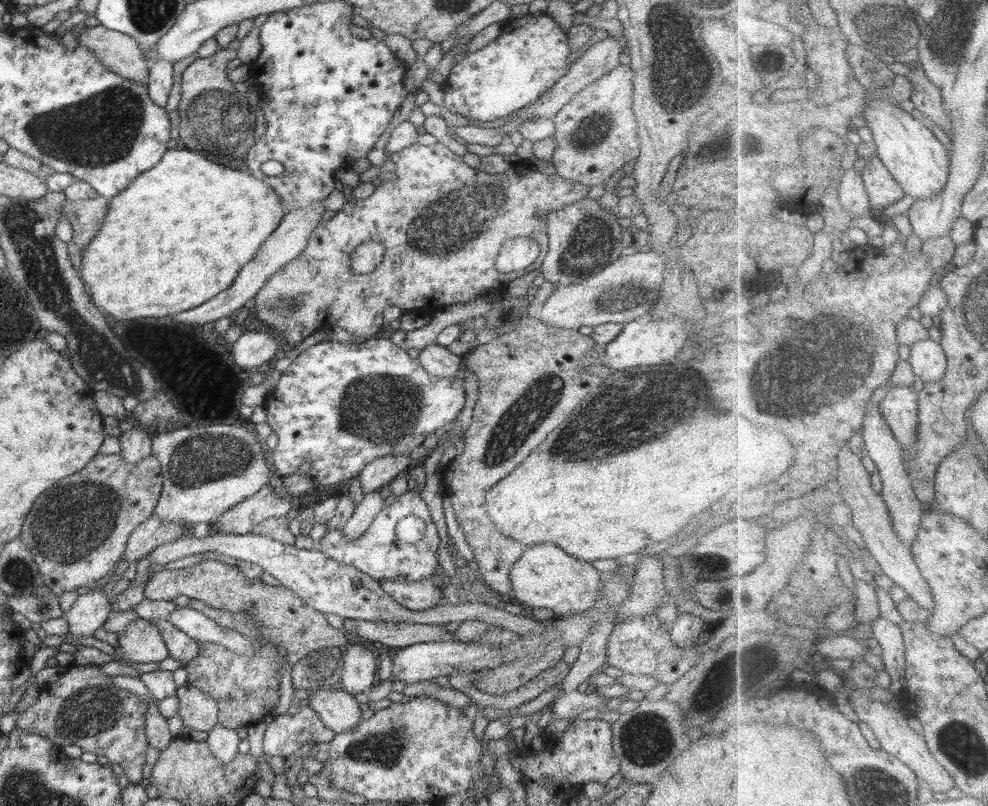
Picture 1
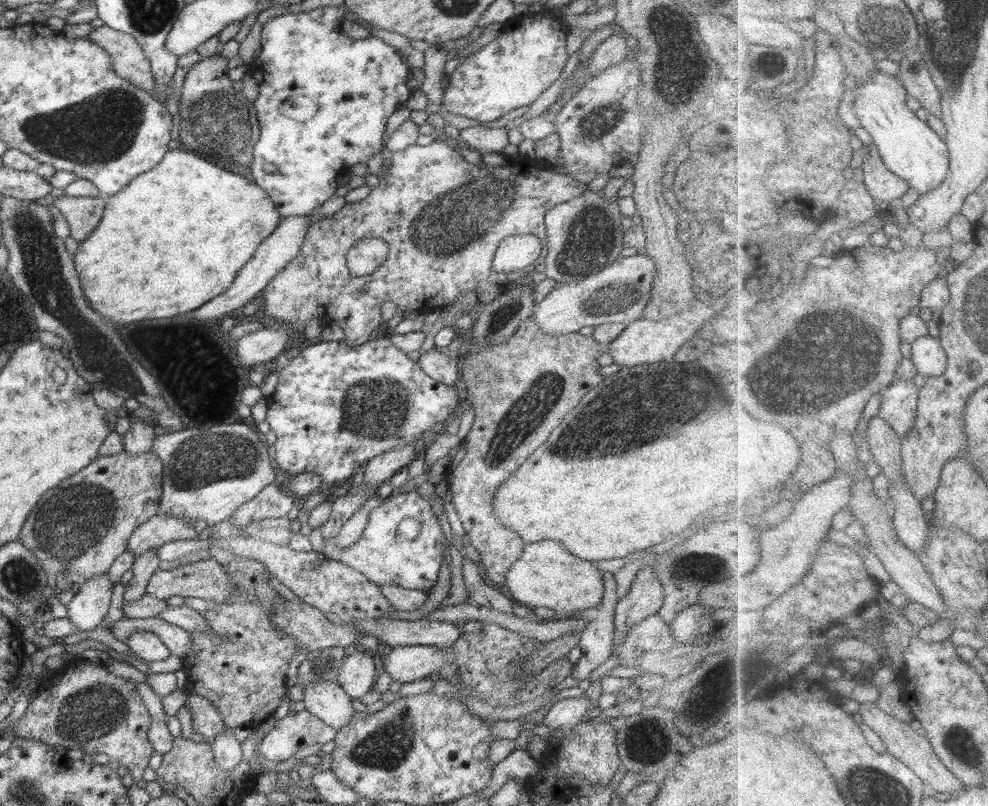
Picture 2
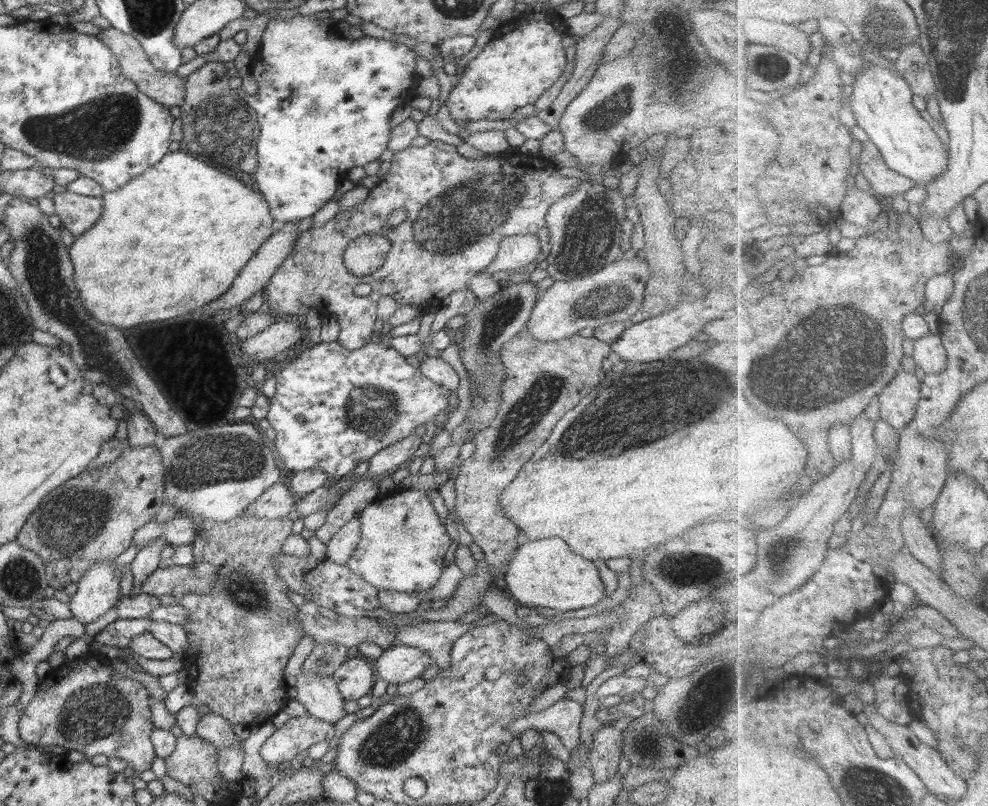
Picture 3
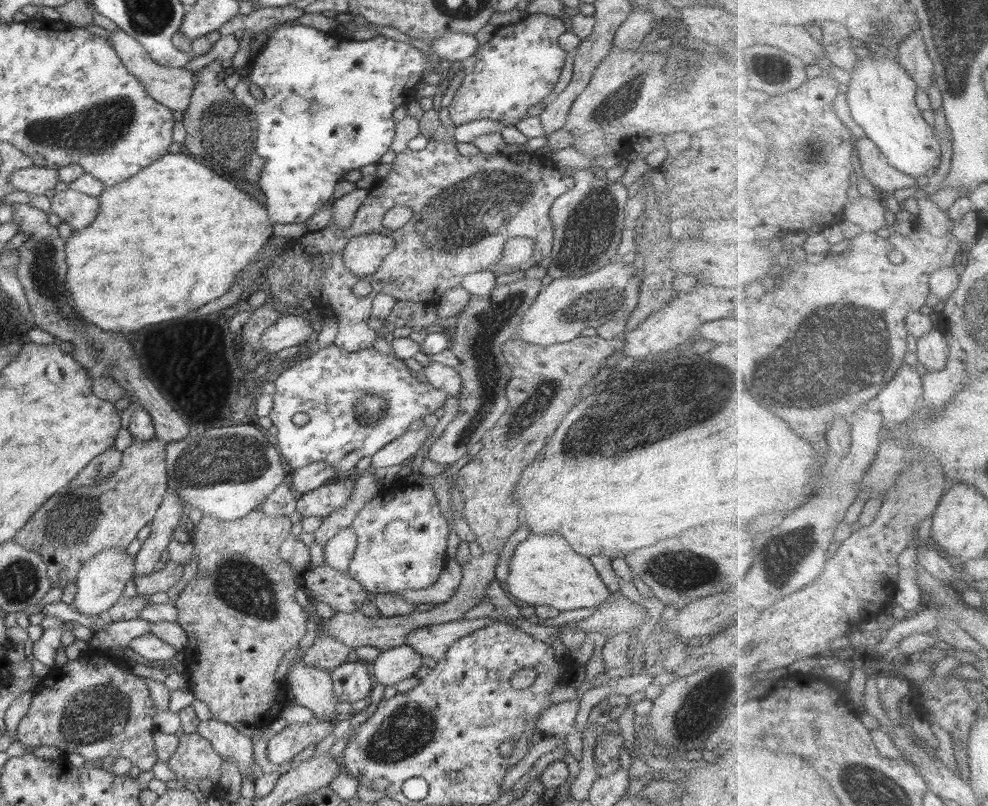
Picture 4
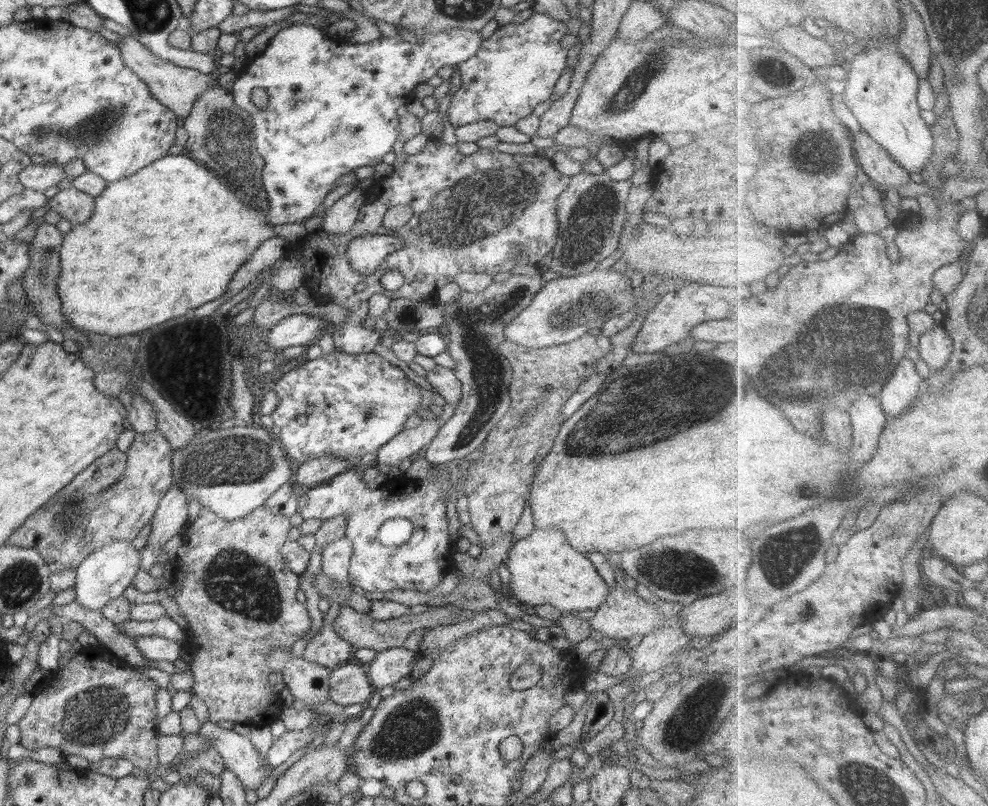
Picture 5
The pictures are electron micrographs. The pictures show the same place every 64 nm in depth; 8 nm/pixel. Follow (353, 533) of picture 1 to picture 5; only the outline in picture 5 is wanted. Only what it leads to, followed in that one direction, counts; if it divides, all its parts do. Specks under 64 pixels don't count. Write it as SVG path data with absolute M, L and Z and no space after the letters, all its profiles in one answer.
M342 536L342 538L330 542L322 550L321 573L340 587L348 587L350 555L352 554L352 540L348 536Z

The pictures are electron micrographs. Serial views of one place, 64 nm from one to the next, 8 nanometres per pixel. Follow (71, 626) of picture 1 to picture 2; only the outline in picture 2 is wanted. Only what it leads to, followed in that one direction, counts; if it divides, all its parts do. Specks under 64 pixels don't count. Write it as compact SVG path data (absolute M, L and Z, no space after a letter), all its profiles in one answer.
M104 572L86 580L67 606L68 619L78 630L94 630L110 610L112 589L116 584Z

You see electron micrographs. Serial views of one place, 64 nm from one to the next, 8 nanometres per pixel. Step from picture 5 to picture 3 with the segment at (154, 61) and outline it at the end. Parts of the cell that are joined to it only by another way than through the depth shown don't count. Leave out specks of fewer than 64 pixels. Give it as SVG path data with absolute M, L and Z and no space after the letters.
M108 27L102 29L102 31L96 36L100 37L108 50L111 50L116 57L118 57L118 63L120 63L120 73L124 77L130 79L130 81L136 83L138 90L143 94L146 94L149 98L152 98L155 102L163 104L164 106L182 106L186 97L186 77L182 78L178 76L176 71L160 71L154 67L150 59L147 57L145 50L140 45L140 42L136 40L130 34L124 34L124 32Z

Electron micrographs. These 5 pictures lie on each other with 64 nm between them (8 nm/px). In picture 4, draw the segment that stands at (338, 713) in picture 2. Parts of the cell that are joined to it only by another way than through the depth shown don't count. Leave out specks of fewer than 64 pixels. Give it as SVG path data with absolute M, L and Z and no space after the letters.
M293 661L285 675L288 676L284 680L286 688L297 704L306 706L322 720L335 722L341 717L336 711L336 704L340 700L334 694L330 672L302 661Z

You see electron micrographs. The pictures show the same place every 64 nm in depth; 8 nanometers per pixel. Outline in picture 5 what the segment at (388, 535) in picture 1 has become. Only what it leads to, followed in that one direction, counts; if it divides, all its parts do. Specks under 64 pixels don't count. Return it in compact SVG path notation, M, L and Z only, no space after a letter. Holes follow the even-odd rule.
M354 466L345 473L306 490L299 498L298 514L303 520L318 518L324 521L334 516L348 518L345 536L352 540L353 548L348 576L350 585L362 588L365 592L430 592L443 581L445 575L455 569L452 559L455 547L448 535L446 519L449 488L437 484L440 478L444 480L446 473L450 474L451 471L438 466L438 471L428 471L423 480L399 478L374 488L362 481L362 468ZM398 517L412 522L412 534L401 546L385 546L378 539L380 526L389 518Z

